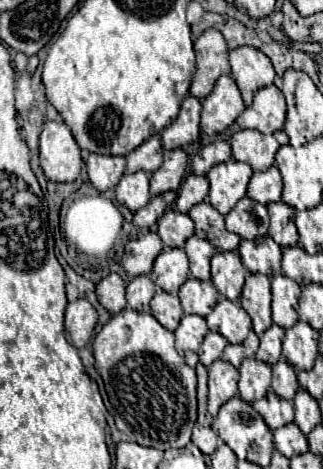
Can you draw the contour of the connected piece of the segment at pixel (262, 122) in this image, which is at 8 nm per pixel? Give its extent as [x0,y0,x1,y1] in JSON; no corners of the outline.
[237,86,285,134]

